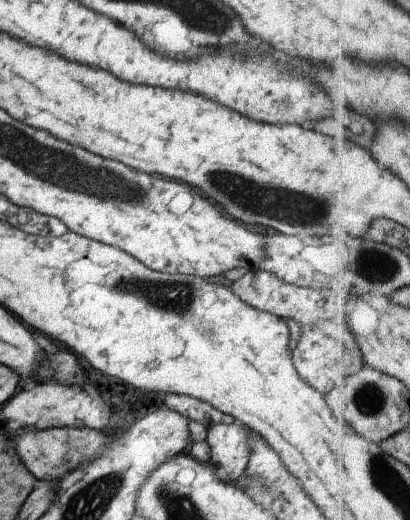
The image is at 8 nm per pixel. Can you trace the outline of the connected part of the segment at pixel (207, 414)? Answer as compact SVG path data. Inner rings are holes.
M167 394L165 406L185 414L188 418L197 423L201 423L201 425L204 425L207 429L212 425L220 423L239 423L233 416L215 409L211 404L183 394Z

